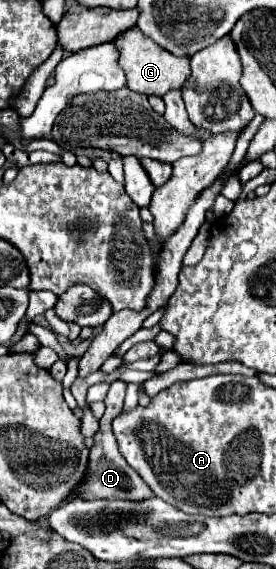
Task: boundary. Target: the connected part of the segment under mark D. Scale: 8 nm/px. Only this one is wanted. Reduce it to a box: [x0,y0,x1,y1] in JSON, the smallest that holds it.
[77,381,151,501]

